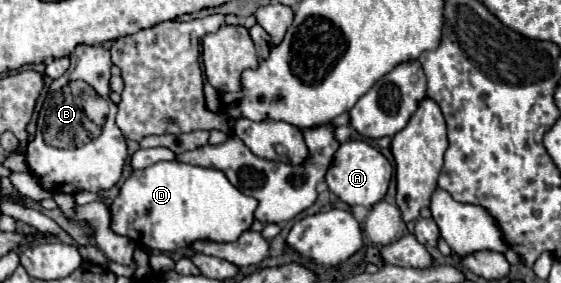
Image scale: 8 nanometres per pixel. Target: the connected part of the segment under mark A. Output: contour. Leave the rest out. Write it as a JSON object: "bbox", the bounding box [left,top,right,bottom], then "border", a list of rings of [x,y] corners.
{"bbox":[324,140,392,208],"border":[[[348,140],[344,144],[340,144],[340,148],[334,154],[332,164],[326,170],[324,180],[328,182],[330,192],[334,192],[344,204],[354,206],[366,206],[372,208],[376,202],[380,202],[388,190],[392,178],[392,166],[390,162],[382,156],[380,150],[376,150],[372,144],[364,142],[364,140]]]}

